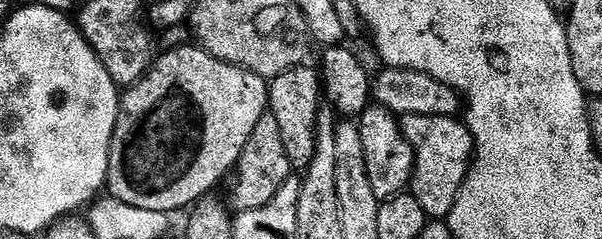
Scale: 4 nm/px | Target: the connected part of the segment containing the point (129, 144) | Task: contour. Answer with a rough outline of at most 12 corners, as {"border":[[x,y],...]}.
{"border":[[197,44],[121,95],[105,189],[173,215],[237,167],[267,79]]}

